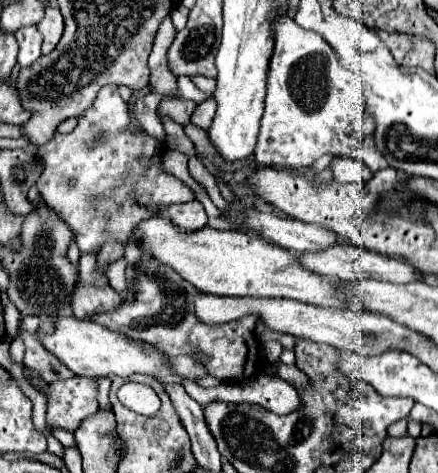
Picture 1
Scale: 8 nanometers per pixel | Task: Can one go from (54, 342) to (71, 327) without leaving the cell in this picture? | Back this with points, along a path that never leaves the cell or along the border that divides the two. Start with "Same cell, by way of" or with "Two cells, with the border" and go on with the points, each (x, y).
Same cell, by way of (63, 336)

